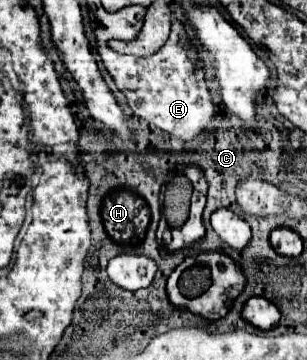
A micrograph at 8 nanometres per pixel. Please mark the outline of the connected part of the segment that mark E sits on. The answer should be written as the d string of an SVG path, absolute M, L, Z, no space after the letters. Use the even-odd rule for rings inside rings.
M174 20L172 28L172 40L168 40L154 56L138 60L134 56L128 56L128 62L122 62L122 54L112 50L109 46L102 48L102 62L106 70L112 74L116 86L120 90L126 90L128 106L134 110L134 114L142 116L156 128L168 132L174 138L180 138L184 142L204 134L208 130L208 124L214 120L214 104L208 92L208 86L204 82L204 72L198 64L198 56L194 48L190 46L184 26Z

